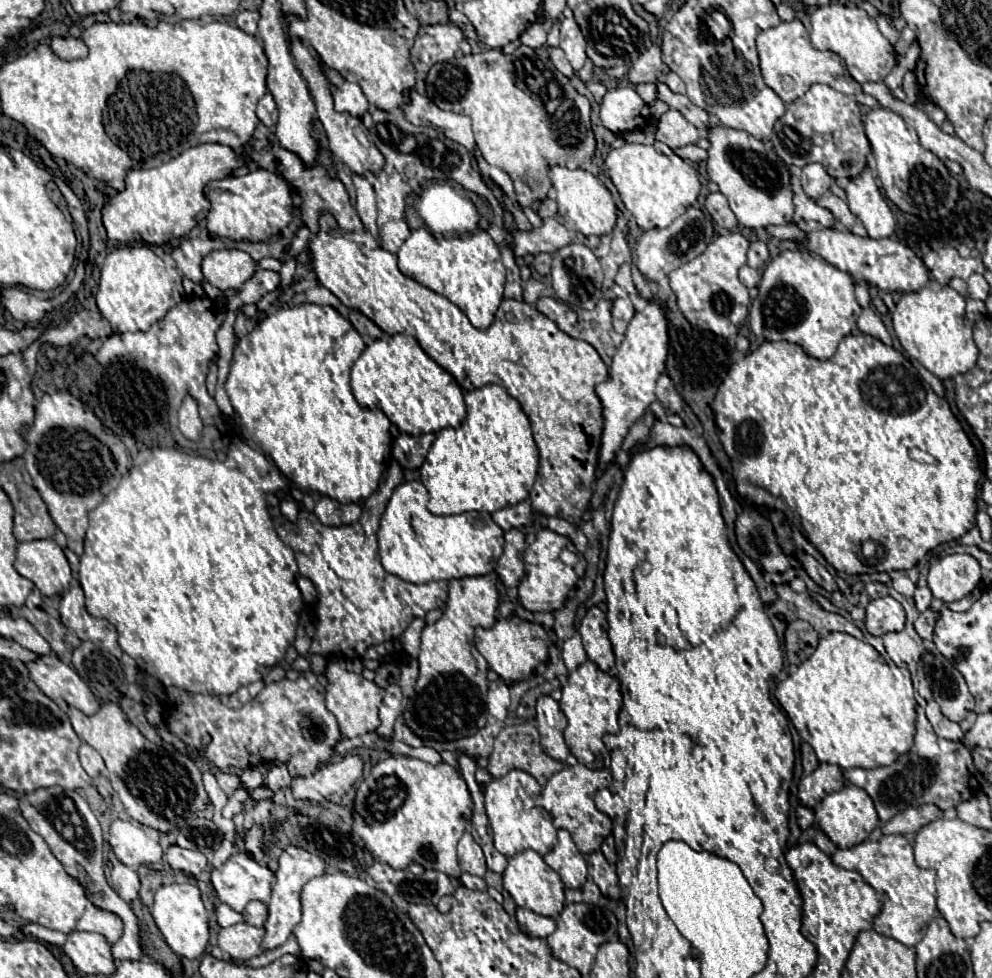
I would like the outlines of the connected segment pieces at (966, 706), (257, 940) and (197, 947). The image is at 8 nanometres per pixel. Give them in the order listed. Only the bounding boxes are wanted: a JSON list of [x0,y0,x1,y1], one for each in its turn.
[[922,651,974,723],[218,923,264,961],[152,885,208,959]]

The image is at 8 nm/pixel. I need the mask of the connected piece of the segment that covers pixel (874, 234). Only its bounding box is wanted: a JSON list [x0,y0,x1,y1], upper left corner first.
[846,169,894,239]

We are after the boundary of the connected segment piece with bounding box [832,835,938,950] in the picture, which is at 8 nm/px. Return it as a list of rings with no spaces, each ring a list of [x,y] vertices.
[[[882,835],[877,841],[866,840],[848,849],[836,849],[832,861],[842,869],[858,871],[866,883],[892,901],[892,907],[882,907],[882,911],[874,917],[874,931],[916,950],[936,913],[936,904],[938,909],[938,895],[936,899],[936,873],[920,869],[914,863],[912,845],[908,839],[904,835]]]

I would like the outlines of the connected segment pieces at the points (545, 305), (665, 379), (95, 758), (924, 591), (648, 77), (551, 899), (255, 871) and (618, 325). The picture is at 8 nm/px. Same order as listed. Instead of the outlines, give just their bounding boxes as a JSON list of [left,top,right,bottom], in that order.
[[536,297,576,333],[656,373,684,413],[78,743,104,777],[914,587,932,613],[628,47,666,85],[502,849,564,919],[212,851,274,913],[612,299,634,335]]

